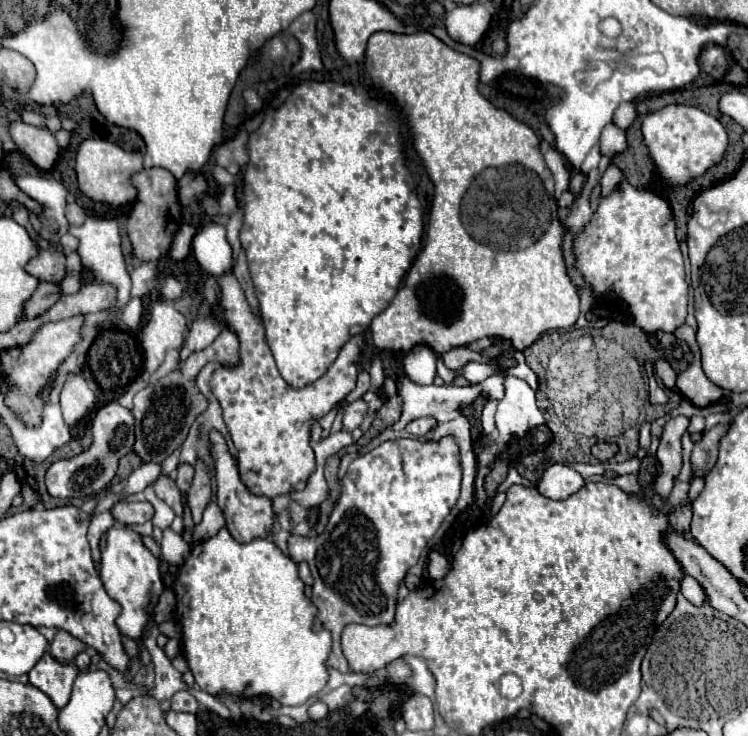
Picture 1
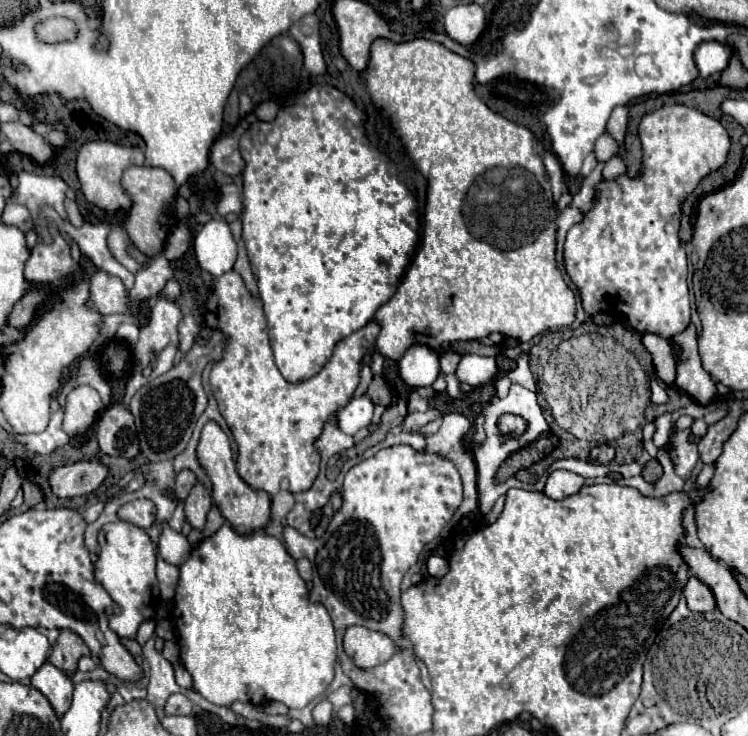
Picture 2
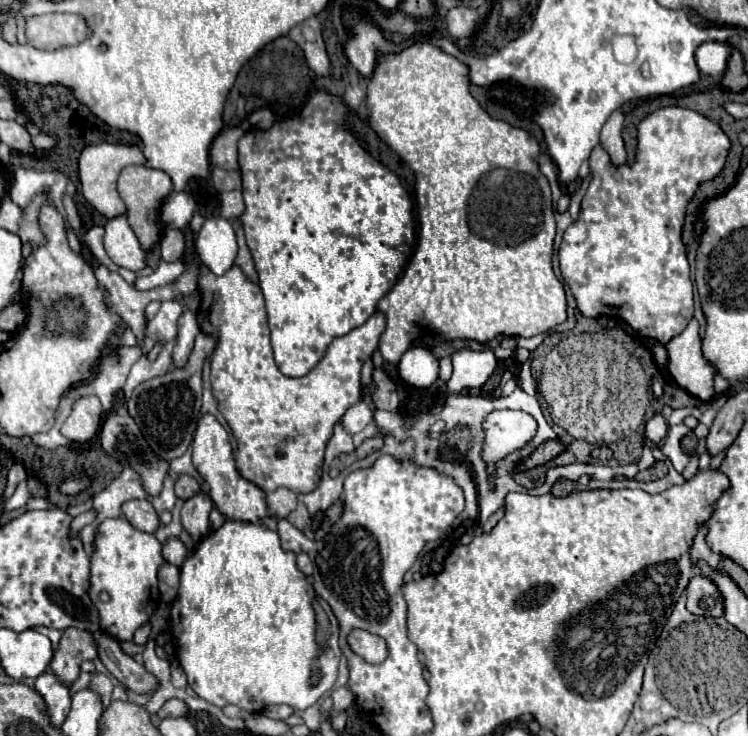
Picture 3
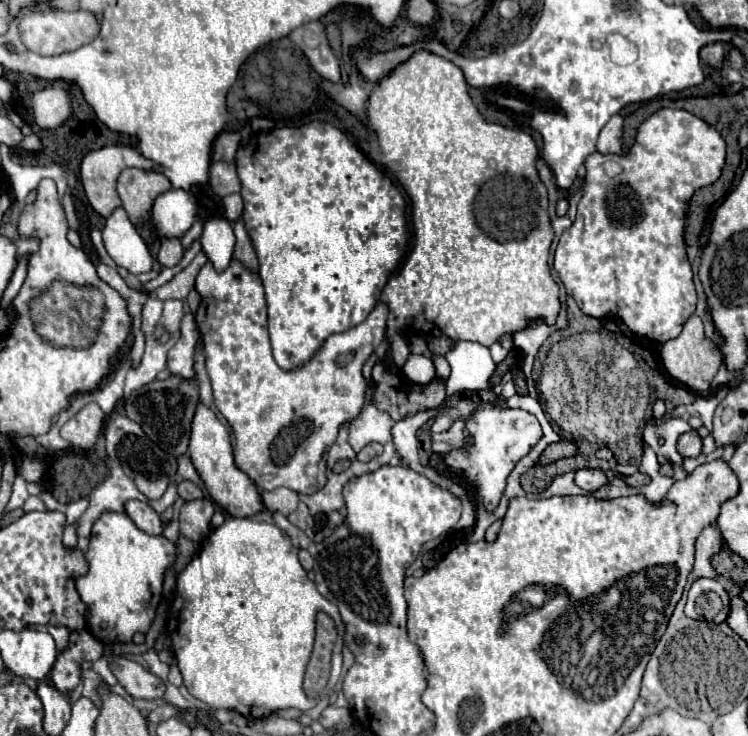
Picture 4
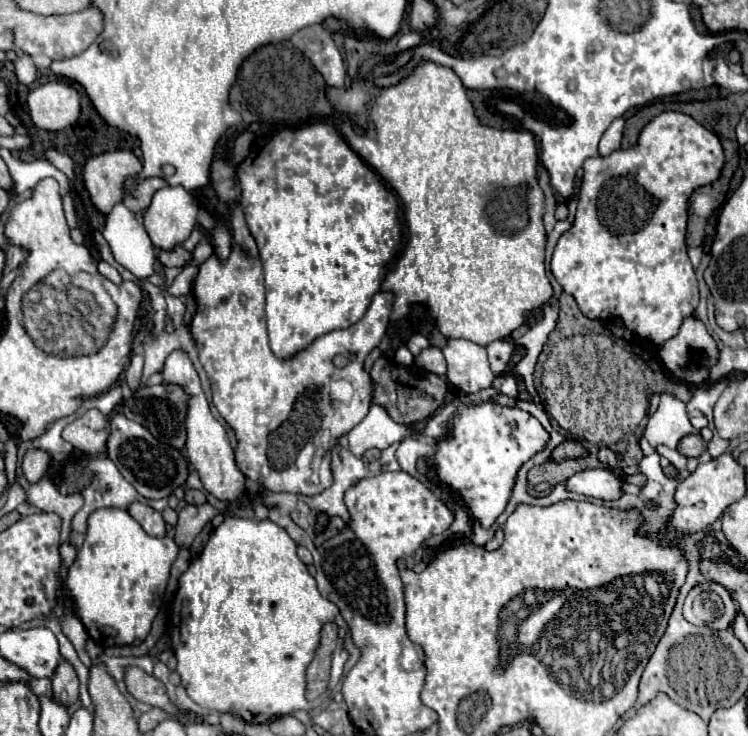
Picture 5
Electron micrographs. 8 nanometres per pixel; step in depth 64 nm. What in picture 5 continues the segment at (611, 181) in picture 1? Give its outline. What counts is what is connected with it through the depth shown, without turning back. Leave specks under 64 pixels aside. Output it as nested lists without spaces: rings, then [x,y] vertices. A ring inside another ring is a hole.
[[[616,118],[600,138],[600,152],[614,152],[620,148],[622,142],[622,130],[624,130],[624,120]]]

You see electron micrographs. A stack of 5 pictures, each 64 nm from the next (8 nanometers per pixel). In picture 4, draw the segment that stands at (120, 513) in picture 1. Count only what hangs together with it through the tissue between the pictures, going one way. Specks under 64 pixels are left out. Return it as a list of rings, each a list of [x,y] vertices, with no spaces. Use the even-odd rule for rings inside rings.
[[[130,500],[124,506],[124,512],[130,516],[130,520],[144,530],[146,534],[154,534],[160,536],[162,534],[162,520],[160,516],[150,508],[148,502],[140,502],[140,500]]]

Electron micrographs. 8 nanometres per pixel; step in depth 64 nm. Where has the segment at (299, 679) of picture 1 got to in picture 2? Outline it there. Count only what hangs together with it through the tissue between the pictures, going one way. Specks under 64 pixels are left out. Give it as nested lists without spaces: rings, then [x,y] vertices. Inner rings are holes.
[[[224,524],[214,536],[204,538],[190,554],[190,558],[180,566],[180,580],[176,586],[176,598],[173,599],[172,617],[178,630],[178,644],[180,644],[180,658],[186,670],[192,674],[194,688],[210,702],[220,706],[230,706],[232,702],[250,702],[262,704],[266,700],[276,700],[286,704],[288,708],[304,708],[314,698],[322,696],[328,684],[334,678],[334,664],[336,664],[336,642],[334,642],[334,628],[330,616],[324,606],[312,604],[308,600],[306,582],[300,578],[296,570],[296,560],[286,552],[284,544],[264,532],[254,532],[252,536],[238,536],[230,524]]]

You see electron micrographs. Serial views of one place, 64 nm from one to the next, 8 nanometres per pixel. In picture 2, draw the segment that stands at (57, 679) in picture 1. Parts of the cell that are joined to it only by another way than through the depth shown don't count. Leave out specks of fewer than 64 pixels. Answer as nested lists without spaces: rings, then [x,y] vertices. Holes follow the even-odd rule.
[[[44,662],[32,676],[32,686],[40,690],[52,704],[54,712],[62,716],[70,708],[74,682],[72,678],[50,662]]]

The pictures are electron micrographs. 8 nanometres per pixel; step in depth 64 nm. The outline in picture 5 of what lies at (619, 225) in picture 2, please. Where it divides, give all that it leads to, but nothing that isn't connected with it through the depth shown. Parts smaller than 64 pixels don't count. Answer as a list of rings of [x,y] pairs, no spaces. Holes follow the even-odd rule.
[[[662,112],[656,118],[652,118],[642,128],[636,146],[632,146],[628,150],[618,150],[618,152],[614,152],[612,156],[606,156],[606,158],[594,156],[594,158],[588,158],[584,162],[584,166],[582,166],[584,168],[584,178],[582,178],[582,188],[580,188],[580,198],[578,198],[576,220],[574,220],[572,228],[560,236],[560,240],[556,244],[556,250],[554,250],[554,256],[552,256],[552,264],[550,264],[550,270],[552,270],[554,278],[562,284],[564,292],[574,296],[574,300],[576,300],[576,304],[582,310],[584,316],[598,318],[598,320],[618,316],[618,318],[624,320],[628,330],[632,330],[634,334],[638,334],[642,338],[652,340],[654,344],[664,344],[666,340],[670,340],[678,334],[682,320],[692,316],[696,306],[698,306],[698,284],[696,284],[696,276],[694,276],[692,264],[688,260],[686,242],[684,242],[686,220],[688,220],[688,198],[694,192],[694,188],[716,182],[722,166],[724,166],[724,150],[722,150],[722,144],[718,140],[718,136],[712,130],[698,124],[692,116],[682,114],[682,112]]]

